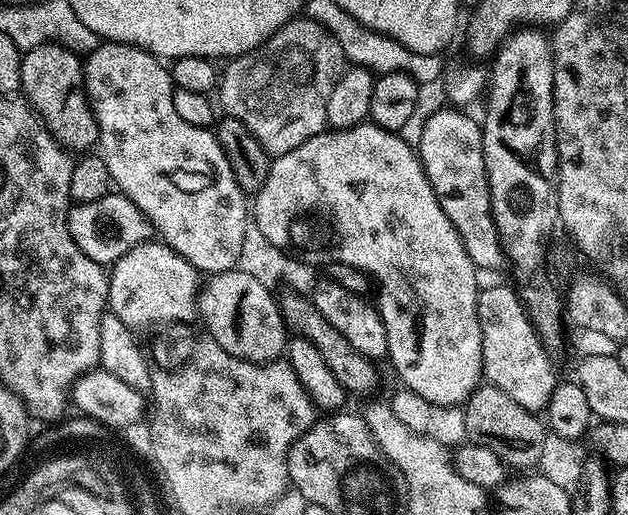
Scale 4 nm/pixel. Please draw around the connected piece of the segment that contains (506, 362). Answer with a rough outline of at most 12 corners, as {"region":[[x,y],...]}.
{"region":[[513,286],[478,293],[482,374],[535,413],[560,382]]}

